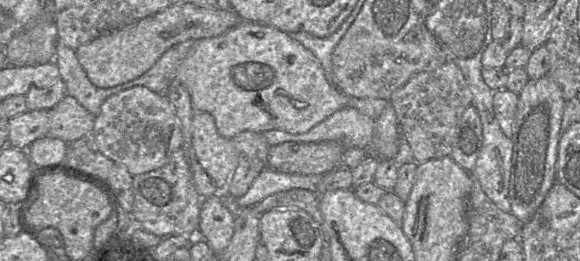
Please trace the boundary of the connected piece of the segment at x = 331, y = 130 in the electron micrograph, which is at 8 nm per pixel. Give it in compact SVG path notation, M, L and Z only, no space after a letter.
M344 107L311 128L306 133L291 134L270 130L263 134L270 146L285 142L334 141L344 149L366 149L375 129L375 121L352 107Z

